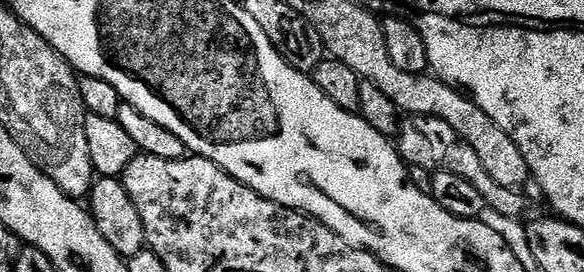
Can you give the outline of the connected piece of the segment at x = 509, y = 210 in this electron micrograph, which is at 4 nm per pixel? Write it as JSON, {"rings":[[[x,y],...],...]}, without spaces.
{"rings":[[[414,115],[408,116],[406,120],[407,122],[404,120],[398,126],[397,148],[400,157],[408,166],[416,165],[422,169],[428,169],[432,175],[436,173],[461,175],[461,179],[473,183],[473,187],[481,191],[481,199],[485,199],[487,207],[505,216],[518,219],[523,217],[522,213],[527,209],[527,201],[522,197],[522,192],[519,189],[501,187],[501,183],[497,183],[497,179],[493,179],[489,171],[485,171],[485,163],[481,163],[477,151],[473,151],[473,147],[469,147],[469,143],[465,143],[465,139],[461,139],[461,135],[453,131],[453,127],[449,127],[449,123],[436,117]]]}

